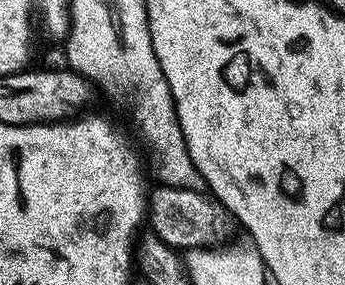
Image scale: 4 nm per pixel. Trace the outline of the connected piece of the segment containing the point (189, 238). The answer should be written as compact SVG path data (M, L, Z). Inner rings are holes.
M165 183L159 186L153 188L148 197L148 225L160 240L180 251L209 248L225 242L223 240L231 233L234 223L221 204L198 189Z

